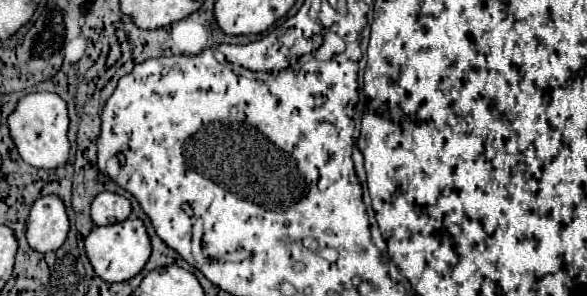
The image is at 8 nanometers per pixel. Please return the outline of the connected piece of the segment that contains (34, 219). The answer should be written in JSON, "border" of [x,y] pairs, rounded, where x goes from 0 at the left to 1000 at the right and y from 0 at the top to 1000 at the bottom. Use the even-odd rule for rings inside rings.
{"border":[[[95,659],[68,666],[48,726],[44,747],[44,807],[48,828],[65,855],[95,848],[119,774],[109,686]]]}

